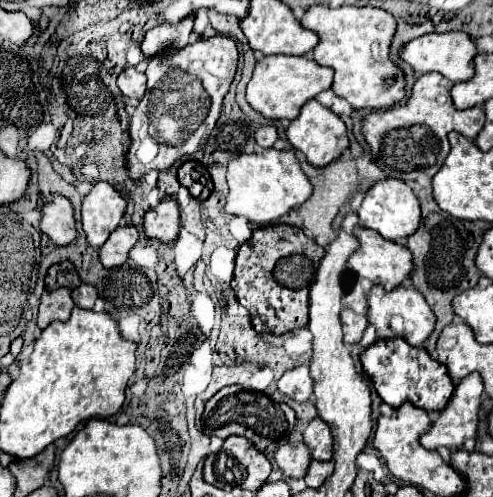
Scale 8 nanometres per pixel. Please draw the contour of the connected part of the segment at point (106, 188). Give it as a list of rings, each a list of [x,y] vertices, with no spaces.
[[[95,182],[93,190],[83,198],[81,206],[81,226],[89,246],[101,248],[109,234],[119,226],[123,214],[123,196],[109,182]]]

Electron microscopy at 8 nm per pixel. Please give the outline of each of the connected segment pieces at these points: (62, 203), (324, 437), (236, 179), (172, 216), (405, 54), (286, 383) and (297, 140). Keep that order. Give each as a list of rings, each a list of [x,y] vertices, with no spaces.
[[[53,194],[51,202],[43,206],[43,216],[39,222],[39,230],[47,234],[57,246],[65,246],[75,240],[75,220],[73,220],[73,206],[65,196]]]
[[[313,418],[303,430],[303,440],[311,450],[313,460],[331,460],[333,438],[329,426],[321,418]]]
[[[267,148],[263,152],[241,154],[227,166],[229,194],[225,198],[225,212],[233,216],[245,216],[255,224],[273,224],[285,212],[299,208],[311,196],[311,182],[301,170],[301,164],[293,150]]]
[[[173,198],[161,200],[161,204],[145,214],[143,230],[147,238],[159,240],[163,244],[173,242],[179,232],[179,206]]]
[[[433,32],[433,34],[425,34],[425,36],[419,36],[419,38],[411,40],[411,42],[407,42],[399,52],[401,60],[405,60],[417,74],[439,72],[451,82],[465,82],[475,74],[475,66],[473,66],[475,54],[477,54],[477,48],[475,48],[473,40],[465,32],[445,32],[445,34]]]
[[[297,366],[293,370],[287,370],[279,378],[277,388],[297,402],[309,400],[313,394],[313,380],[309,376],[309,366]]]
[[[317,100],[305,102],[299,116],[295,120],[291,120],[291,124],[285,132],[287,132],[287,140],[291,142],[291,146],[295,150],[301,150],[305,154],[307,162],[315,168],[323,168],[329,162],[337,160],[341,156],[341,152],[347,150],[347,146],[349,146],[347,128],[343,124],[343,120],[337,114],[333,114],[329,108],[319,104]]]

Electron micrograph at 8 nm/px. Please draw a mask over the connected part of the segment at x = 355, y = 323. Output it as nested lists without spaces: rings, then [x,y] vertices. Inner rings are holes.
[[[349,308],[341,310],[341,326],[343,326],[343,342],[345,344],[355,344],[361,340],[363,330],[367,326],[367,316],[365,314],[355,314]]]

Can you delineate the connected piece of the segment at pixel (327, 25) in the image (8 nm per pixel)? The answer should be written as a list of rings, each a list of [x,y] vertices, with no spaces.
[[[311,6],[305,10],[301,24],[319,36],[313,60],[335,70],[331,88],[353,108],[389,110],[405,100],[405,76],[387,56],[397,28],[397,22],[389,12],[373,6]]]

